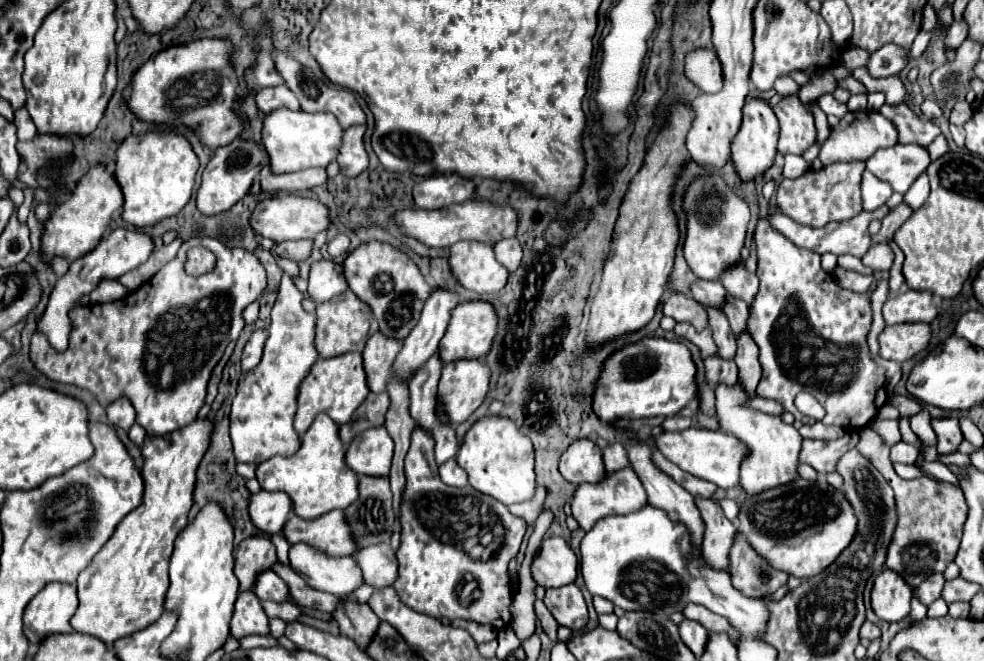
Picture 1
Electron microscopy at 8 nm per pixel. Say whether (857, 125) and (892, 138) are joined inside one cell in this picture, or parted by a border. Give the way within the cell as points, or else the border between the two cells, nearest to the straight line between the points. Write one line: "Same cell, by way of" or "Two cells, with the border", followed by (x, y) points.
Same cell, by way of (885, 143)

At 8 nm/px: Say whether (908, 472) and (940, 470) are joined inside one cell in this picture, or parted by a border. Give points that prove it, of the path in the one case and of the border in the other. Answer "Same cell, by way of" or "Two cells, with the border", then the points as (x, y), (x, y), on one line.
Two cells, with the border (918, 465), (918, 467), (924, 473), (939, 478), (940, 480), (943, 480), (943, 482)

